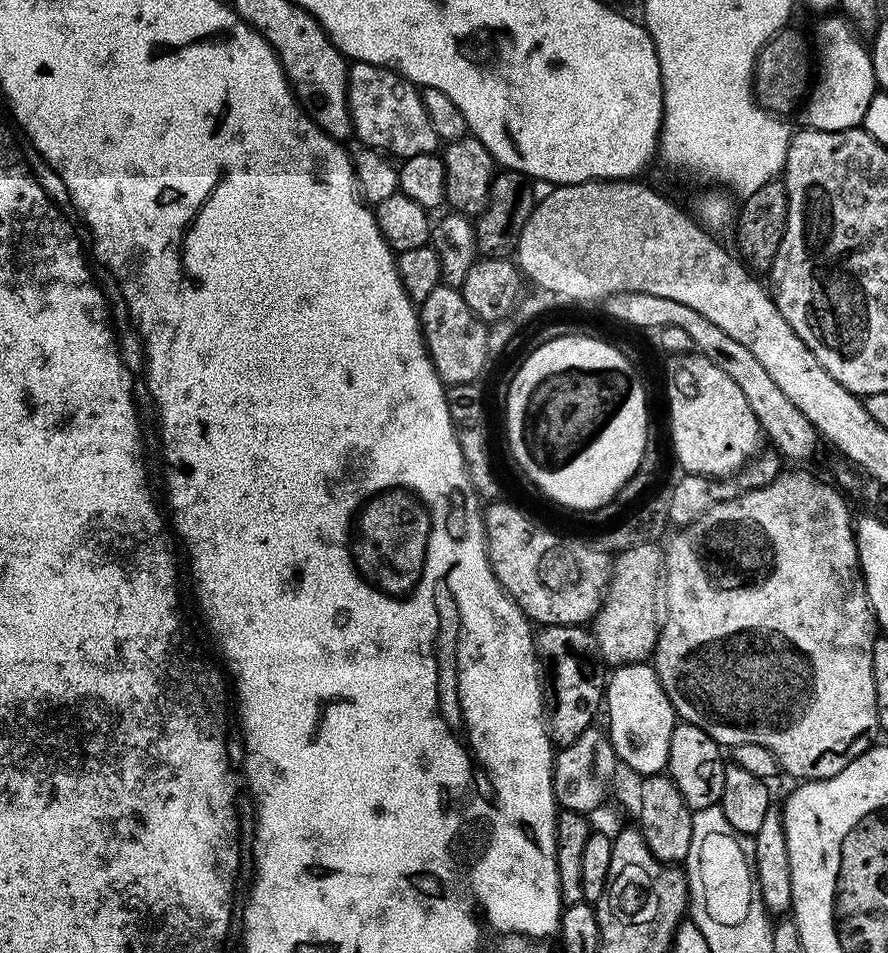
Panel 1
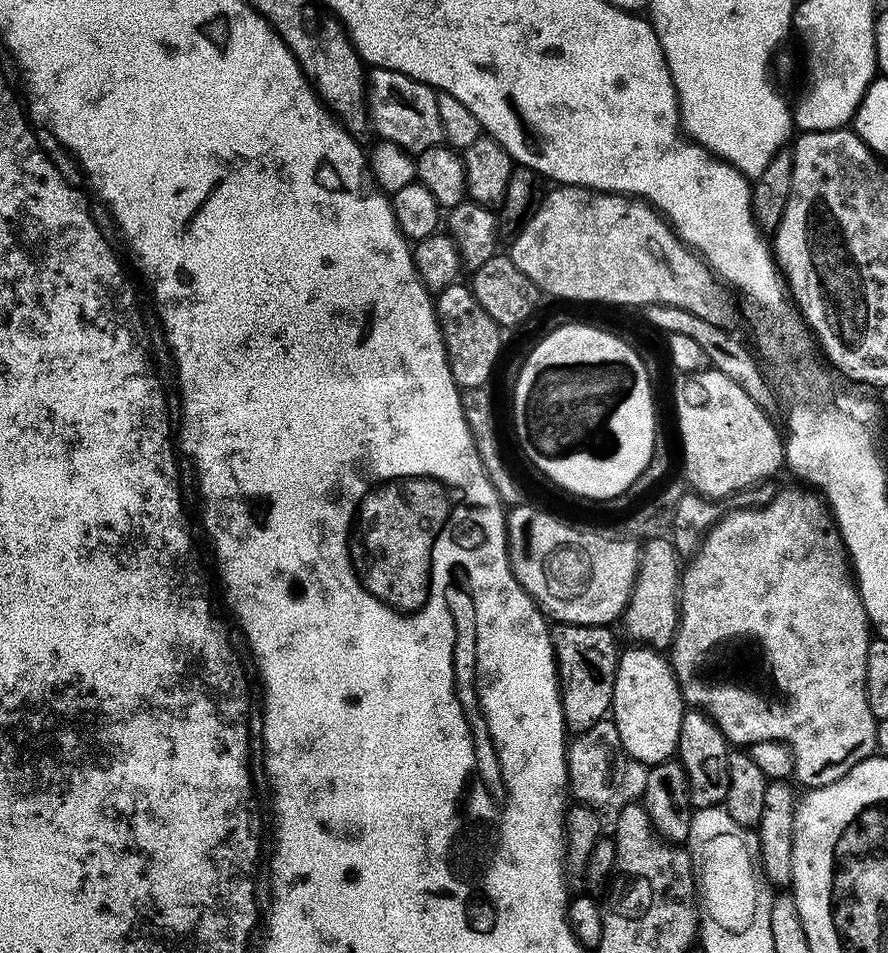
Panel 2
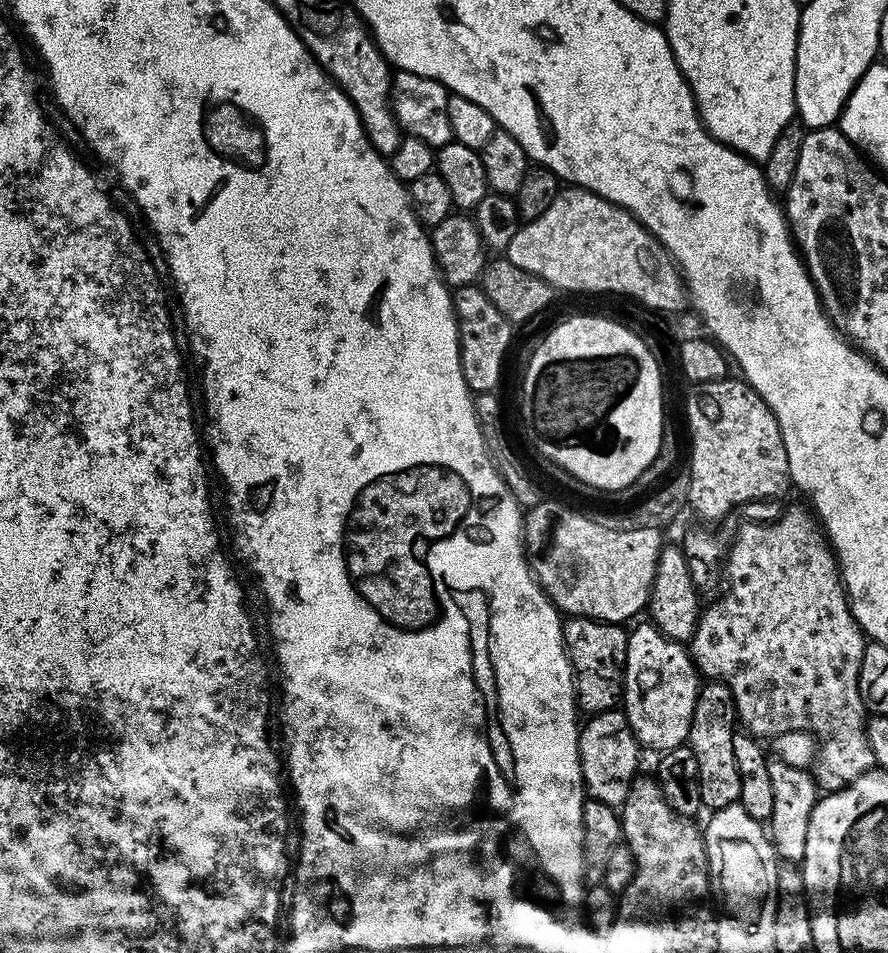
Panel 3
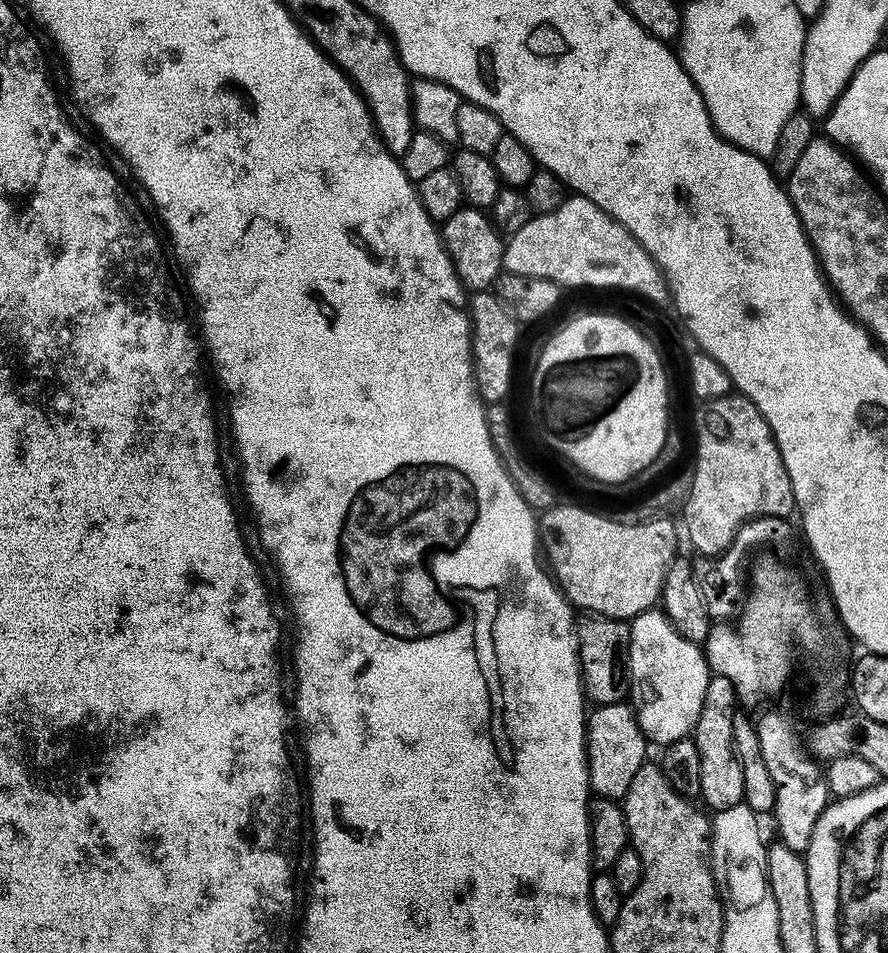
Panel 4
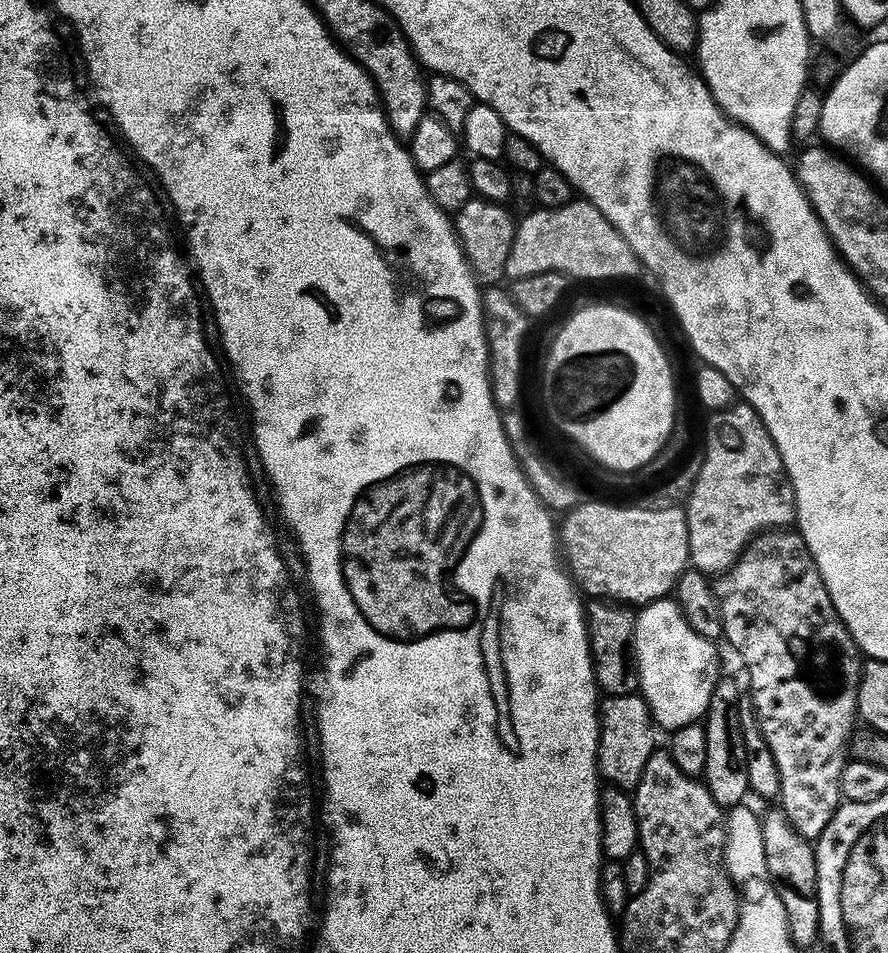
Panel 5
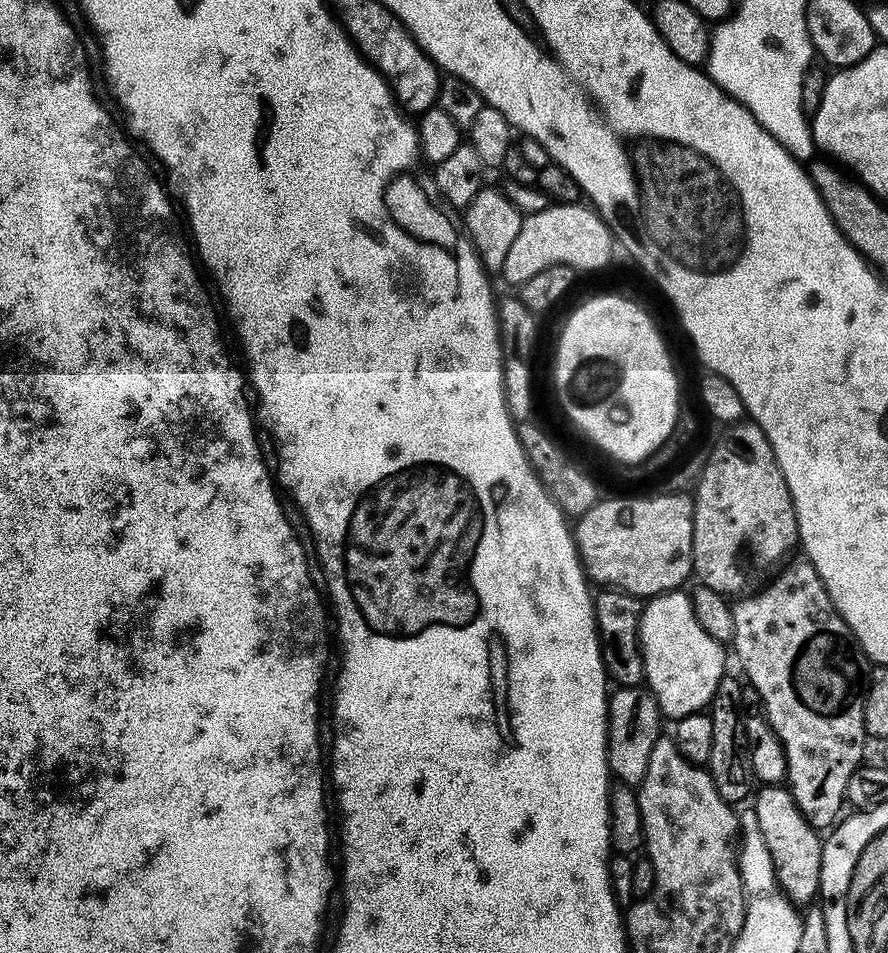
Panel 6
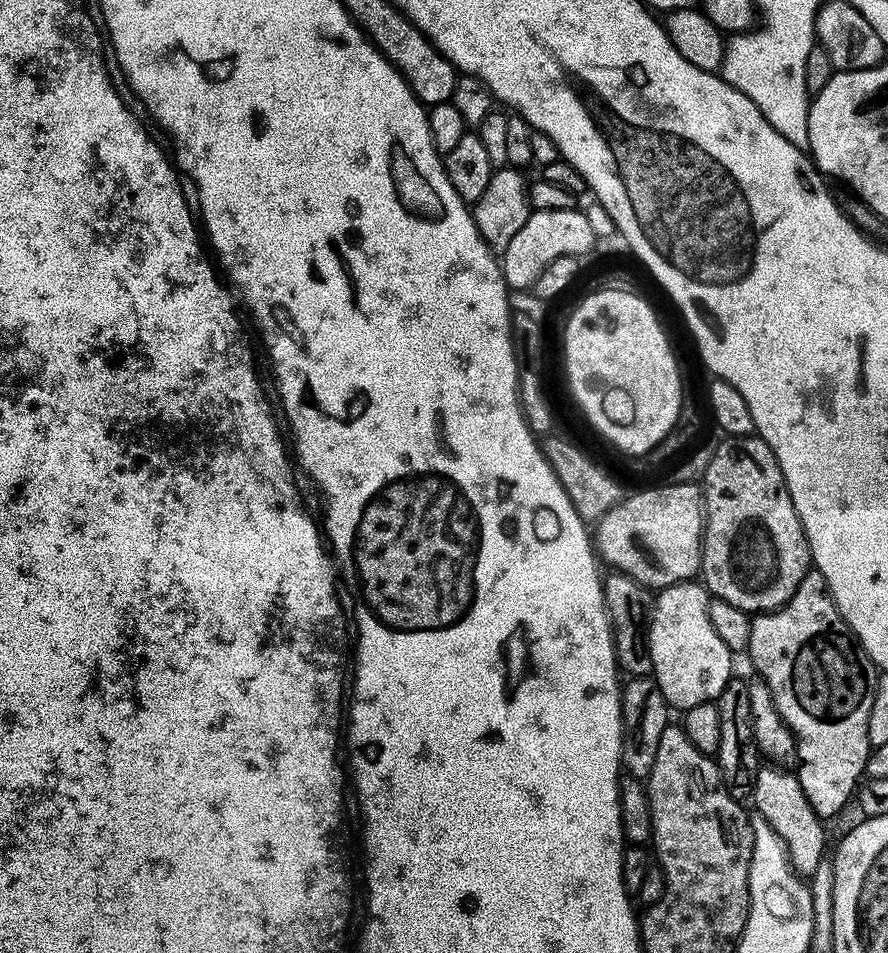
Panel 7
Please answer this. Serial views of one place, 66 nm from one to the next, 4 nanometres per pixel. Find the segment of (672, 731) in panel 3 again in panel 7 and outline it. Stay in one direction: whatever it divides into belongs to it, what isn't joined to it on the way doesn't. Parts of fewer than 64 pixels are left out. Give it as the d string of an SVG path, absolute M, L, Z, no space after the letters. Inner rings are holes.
M703 583L672 584L655 597L646 628L652 676L673 709L683 710L702 702L719 701L722 690L733 679L732 653L718 638L710 622L710 593Z

